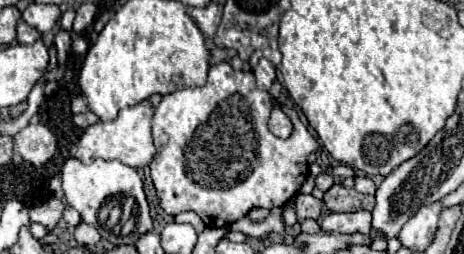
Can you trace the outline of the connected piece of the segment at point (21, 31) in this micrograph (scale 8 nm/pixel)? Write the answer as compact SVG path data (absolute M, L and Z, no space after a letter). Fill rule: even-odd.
M24 21L18 23L18 27L16 27L16 41L18 41L18 43L30 45L30 43L34 43L38 37L40 37L40 33L38 33L34 27L28 27L28 23L24 23Z

